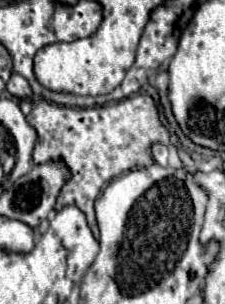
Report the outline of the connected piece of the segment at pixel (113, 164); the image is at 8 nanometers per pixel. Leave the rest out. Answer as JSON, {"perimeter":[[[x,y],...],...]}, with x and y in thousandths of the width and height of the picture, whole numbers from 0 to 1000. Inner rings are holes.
{"perimeter":[[[662,309],[547,322],[520,342],[440,355],[298,355],[209,329],[156,329],[120,401],[173,441],[173,461],[147,493],[156,539],[209,533],[227,520],[280,520],[324,566],[324,586],[280,612],[253,651],[253,691],[298,671],[342,678],[360,697],[378,697],[422,776],[440,776],[440,750],[413,671],[449,638],[458,612],[547,566],[671,546],[671,467],[751,474],[751,434],[724,414],[707,362]]]}

